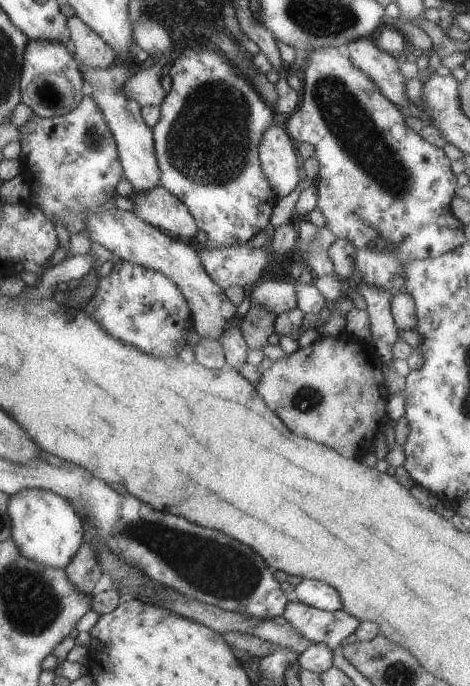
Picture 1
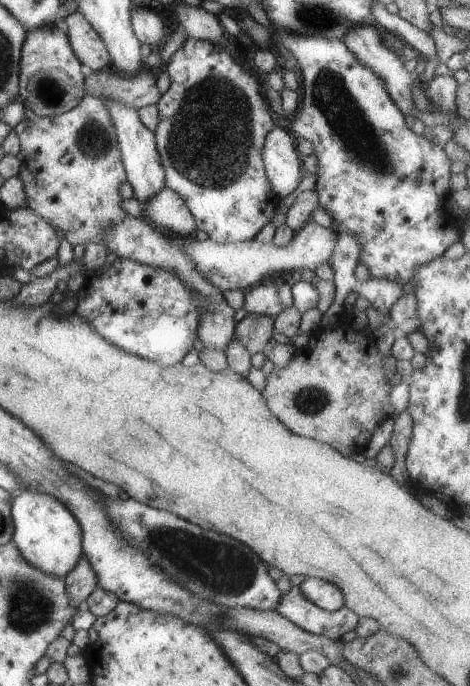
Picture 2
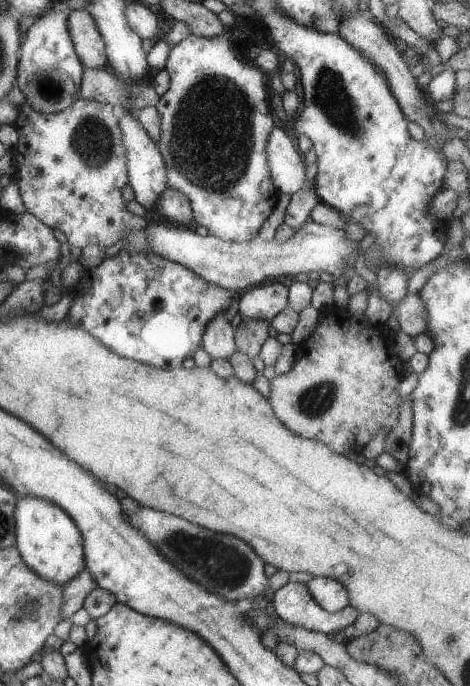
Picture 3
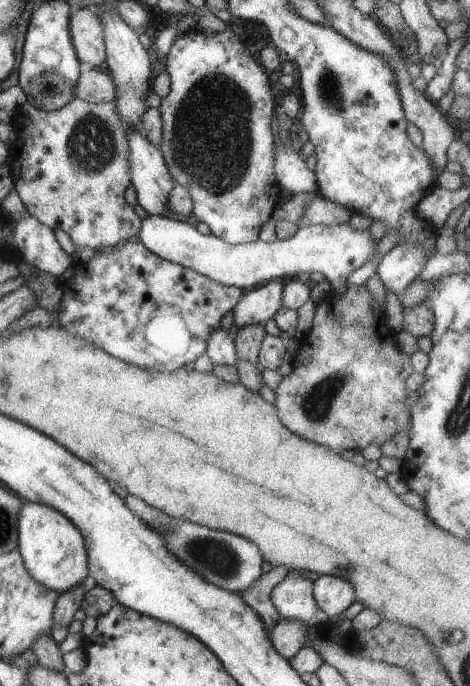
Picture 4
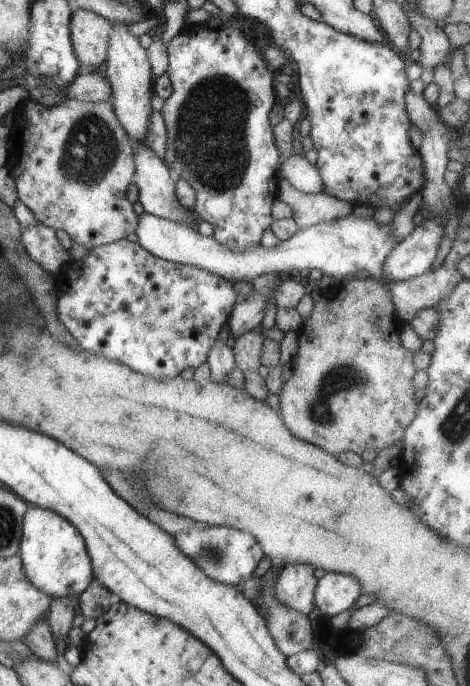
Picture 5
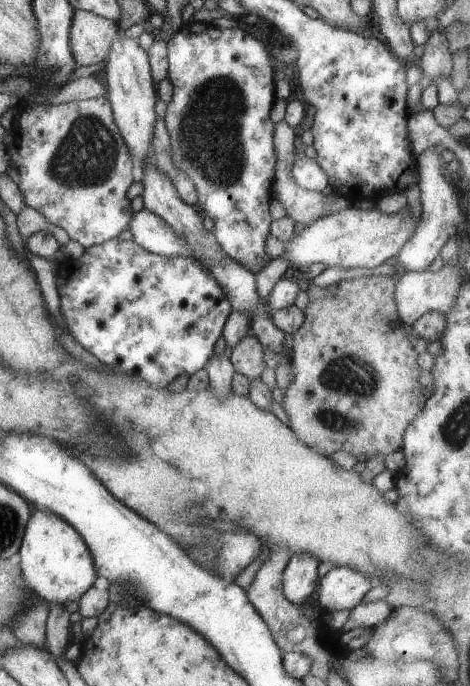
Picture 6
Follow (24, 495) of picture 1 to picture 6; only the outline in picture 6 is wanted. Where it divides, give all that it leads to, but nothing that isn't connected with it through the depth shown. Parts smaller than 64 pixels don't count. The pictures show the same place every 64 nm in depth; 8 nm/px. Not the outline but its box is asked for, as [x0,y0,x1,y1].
[19,509,98,605]

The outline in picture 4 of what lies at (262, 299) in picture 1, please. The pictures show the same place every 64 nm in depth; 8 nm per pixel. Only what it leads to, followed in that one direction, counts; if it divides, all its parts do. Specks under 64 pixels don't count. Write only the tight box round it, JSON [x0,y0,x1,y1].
[233,279,284,329]

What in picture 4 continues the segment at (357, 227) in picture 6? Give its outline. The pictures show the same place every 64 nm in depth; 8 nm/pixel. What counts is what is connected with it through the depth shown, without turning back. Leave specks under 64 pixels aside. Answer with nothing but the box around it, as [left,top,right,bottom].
[135,215,380,294]

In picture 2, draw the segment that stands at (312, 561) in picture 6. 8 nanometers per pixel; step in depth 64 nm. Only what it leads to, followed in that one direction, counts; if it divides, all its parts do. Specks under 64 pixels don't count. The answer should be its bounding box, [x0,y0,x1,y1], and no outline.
[276,585,360,642]

